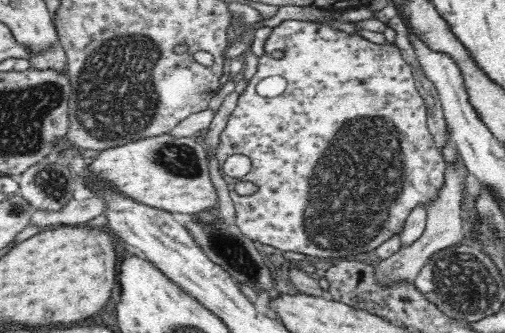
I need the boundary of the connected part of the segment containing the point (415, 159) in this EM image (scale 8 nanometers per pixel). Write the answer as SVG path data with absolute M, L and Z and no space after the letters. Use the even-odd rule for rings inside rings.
M285 20L273 28L273 32L264 44L265 55L258 59L257 73L249 81L246 89L239 95L237 106L229 117L227 127L220 133L220 140L215 148L219 172L225 179L229 194L237 212L236 225L243 234L251 240L257 240L261 246L269 244L281 252L299 252L305 255L308 261L319 258L339 258L355 256L361 252L371 252L392 236L399 235L405 226L411 211L421 205L425 213L438 199L439 191L443 186L447 164L441 156L440 150L435 145L434 138L428 130L427 111L422 96L415 88L412 69L402 58L399 48L395 44L374 44L360 35L351 35L347 32L333 28L331 24L303 20ZM273 50L281 50L285 56L281 60L271 58ZM269 76L281 76L287 81L283 94L273 97L261 96L256 91L256 84ZM234 154L244 154L251 161L251 170L241 178L231 178L222 172L225 160ZM240 180L247 180L257 184L257 192L241 196L233 188Z

